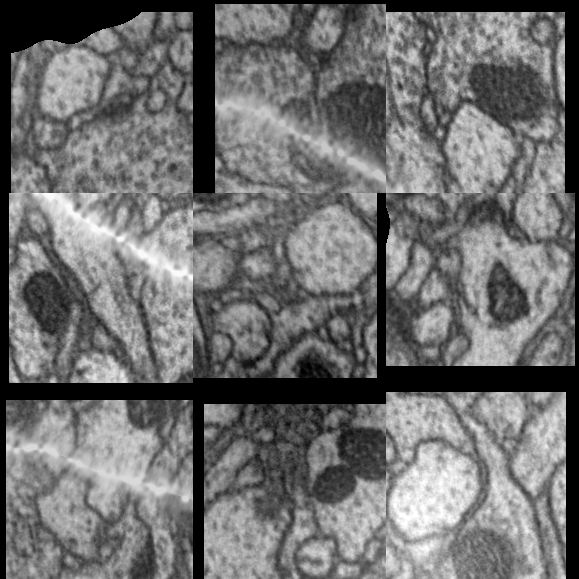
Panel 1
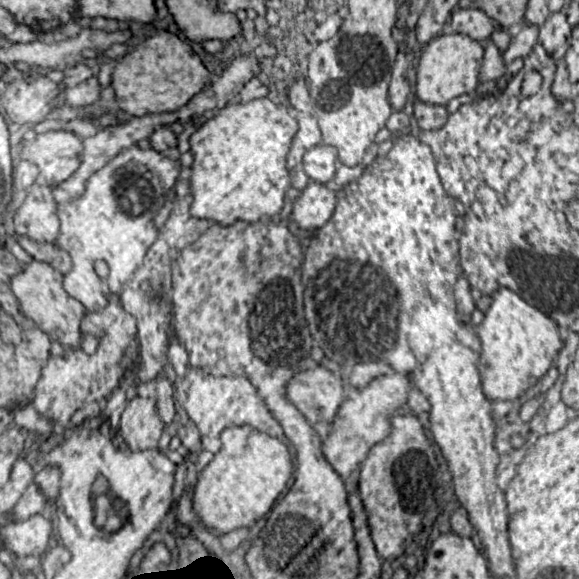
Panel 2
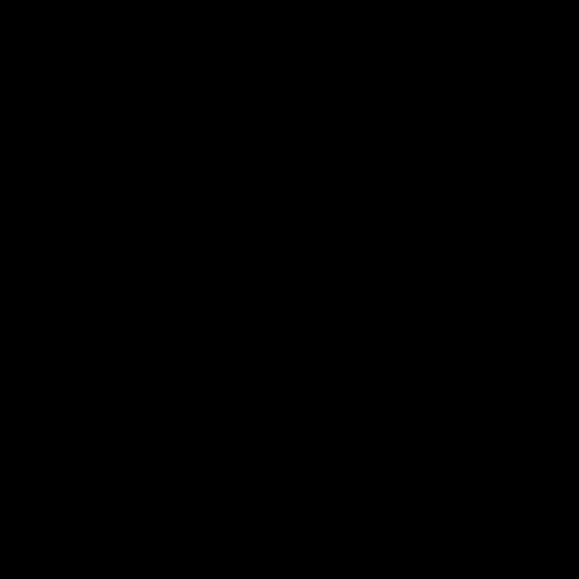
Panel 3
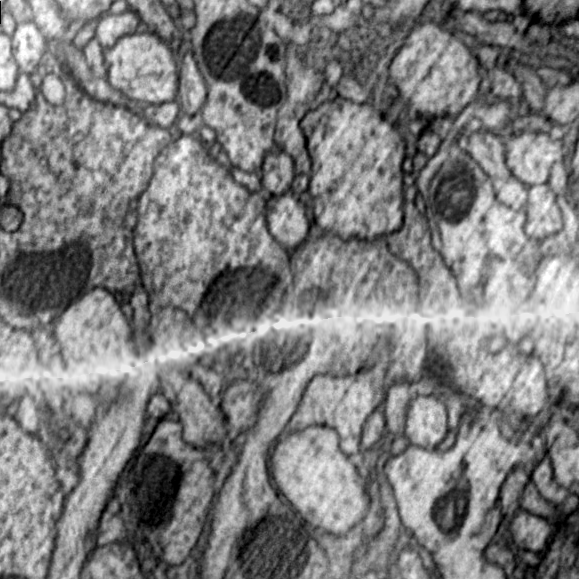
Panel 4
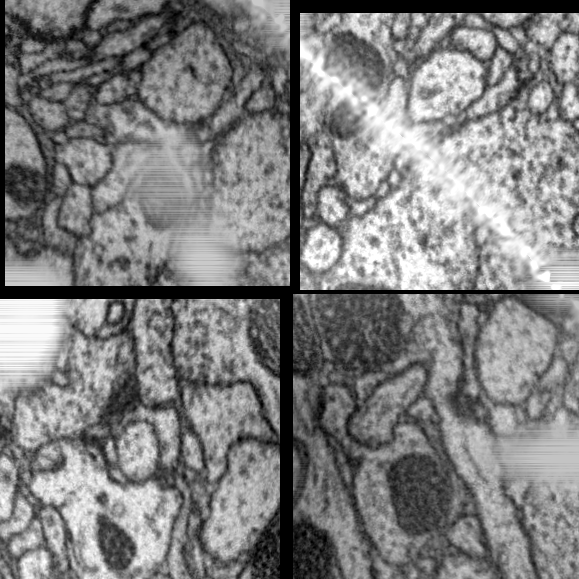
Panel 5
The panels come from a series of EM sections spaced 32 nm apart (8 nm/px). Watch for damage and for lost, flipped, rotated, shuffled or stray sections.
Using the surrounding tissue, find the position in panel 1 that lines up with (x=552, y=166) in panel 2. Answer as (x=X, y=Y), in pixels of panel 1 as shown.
(x=172, y=178)

